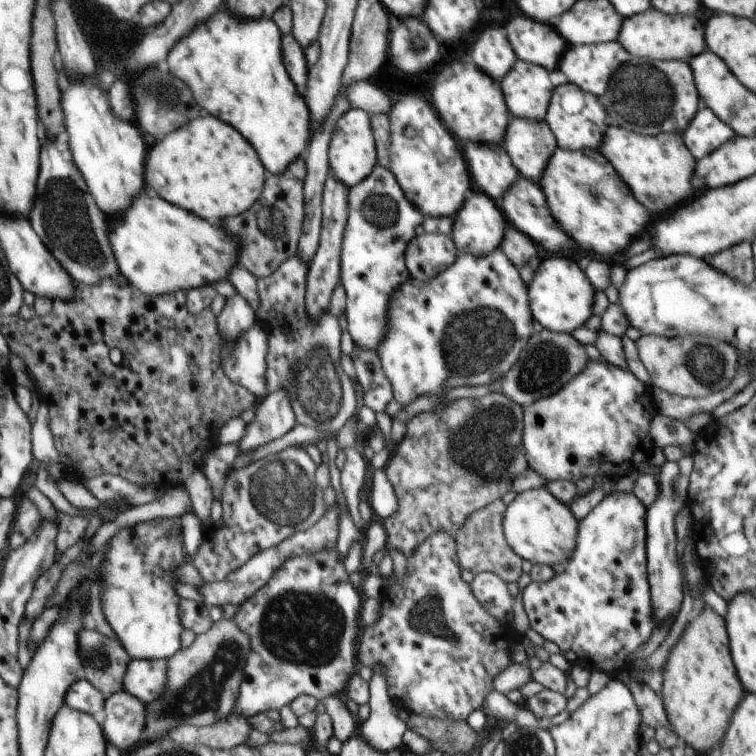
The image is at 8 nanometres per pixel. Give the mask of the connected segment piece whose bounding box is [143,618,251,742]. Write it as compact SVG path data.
M225 618L213 623L205 634L196 635L188 648L181 647L167 660L165 690L156 702L145 703L144 742L167 737L176 726L208 727L222 718L226 720L236 703L239 685L245 678L244 666L250 652L249 637L232 619Z

